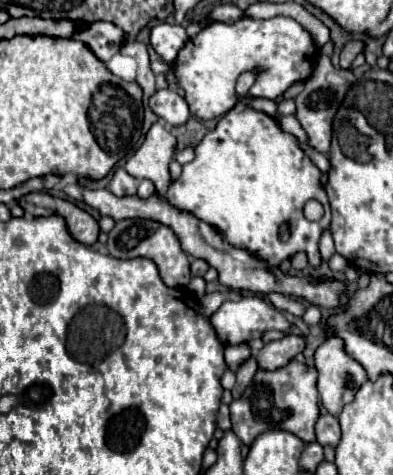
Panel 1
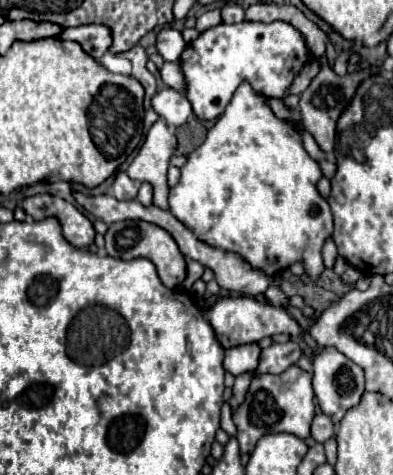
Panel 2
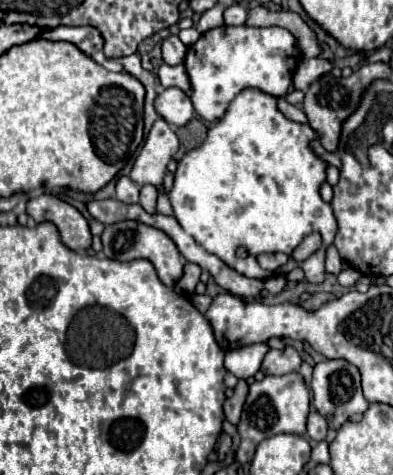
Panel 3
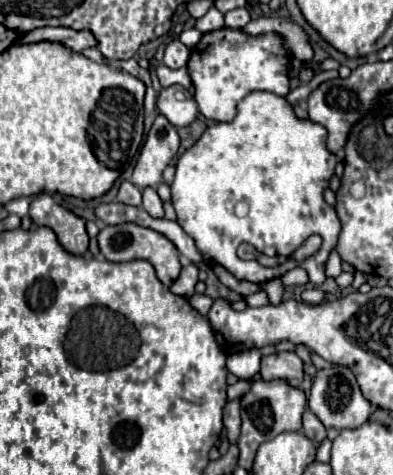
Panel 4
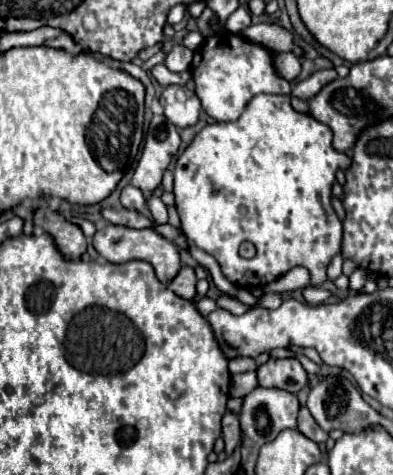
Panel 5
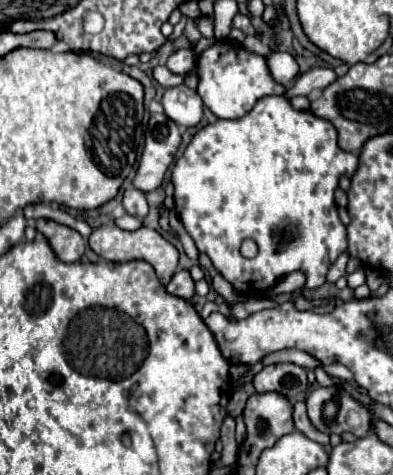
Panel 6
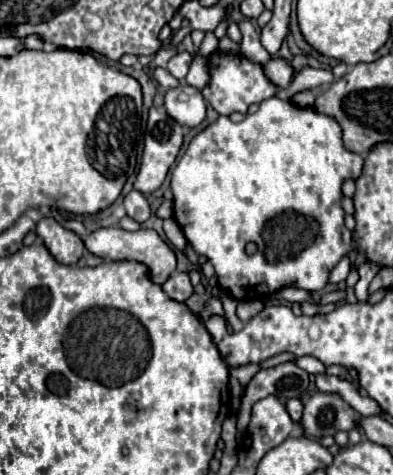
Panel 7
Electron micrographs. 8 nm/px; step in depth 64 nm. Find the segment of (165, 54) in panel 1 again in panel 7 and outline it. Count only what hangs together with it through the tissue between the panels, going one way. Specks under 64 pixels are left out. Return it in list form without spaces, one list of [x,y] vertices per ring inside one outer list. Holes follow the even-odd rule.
[[[178,52],[174,58],[170,58],[170,62],[168,62],[166,68],[168,68],[168,72],[174,78],[178,78],[182,82],[184,76],[188,74],[188,68],[192,64],[192,58],[194,58],[194,54],[190,54],[190,52]]]

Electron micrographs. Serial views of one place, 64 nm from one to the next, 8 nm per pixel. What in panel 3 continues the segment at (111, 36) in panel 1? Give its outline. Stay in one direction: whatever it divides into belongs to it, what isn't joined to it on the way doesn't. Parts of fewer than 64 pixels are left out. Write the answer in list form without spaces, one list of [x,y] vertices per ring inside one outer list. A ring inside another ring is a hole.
[[[60,26],[60,28],[46,28],[40,38],[46,40],[66,40],[76,44],[84,54],[94,54],[104,48],[104,38],[96,28],[92,26],[80,26],[80,28],[70,28],[70,26]]]

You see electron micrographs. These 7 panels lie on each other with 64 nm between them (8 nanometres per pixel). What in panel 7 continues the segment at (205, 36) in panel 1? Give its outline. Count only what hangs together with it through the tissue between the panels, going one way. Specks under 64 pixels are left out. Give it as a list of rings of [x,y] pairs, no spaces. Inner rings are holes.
[[[220,50],[212,52],[208,56],[208,72],[210,72],[210,82],[202,88],[202,96],[220,116],[230,116],[232,112],[246,114],[252,104],[260,104],[262,100],[272,98],[278,90],[266,78],[262,64],[256,64],[242,54],[224,54]]]

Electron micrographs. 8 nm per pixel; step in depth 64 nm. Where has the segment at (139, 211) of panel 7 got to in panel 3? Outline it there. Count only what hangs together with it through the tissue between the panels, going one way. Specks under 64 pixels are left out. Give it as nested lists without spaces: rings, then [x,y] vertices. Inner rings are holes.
[[[120,176],[116,182],[116,200],[126,204],[136,204],[140,196],[140,186],[134,184],[128,176]]]

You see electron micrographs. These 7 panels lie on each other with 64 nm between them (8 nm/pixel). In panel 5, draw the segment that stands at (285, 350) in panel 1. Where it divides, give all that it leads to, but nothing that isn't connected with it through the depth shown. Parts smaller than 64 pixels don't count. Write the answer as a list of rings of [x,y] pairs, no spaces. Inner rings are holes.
[[[270,358],[256,372],[258,384],[266,388],[282,388],[298,394],[308,384],[308,374],[298,358]]]

